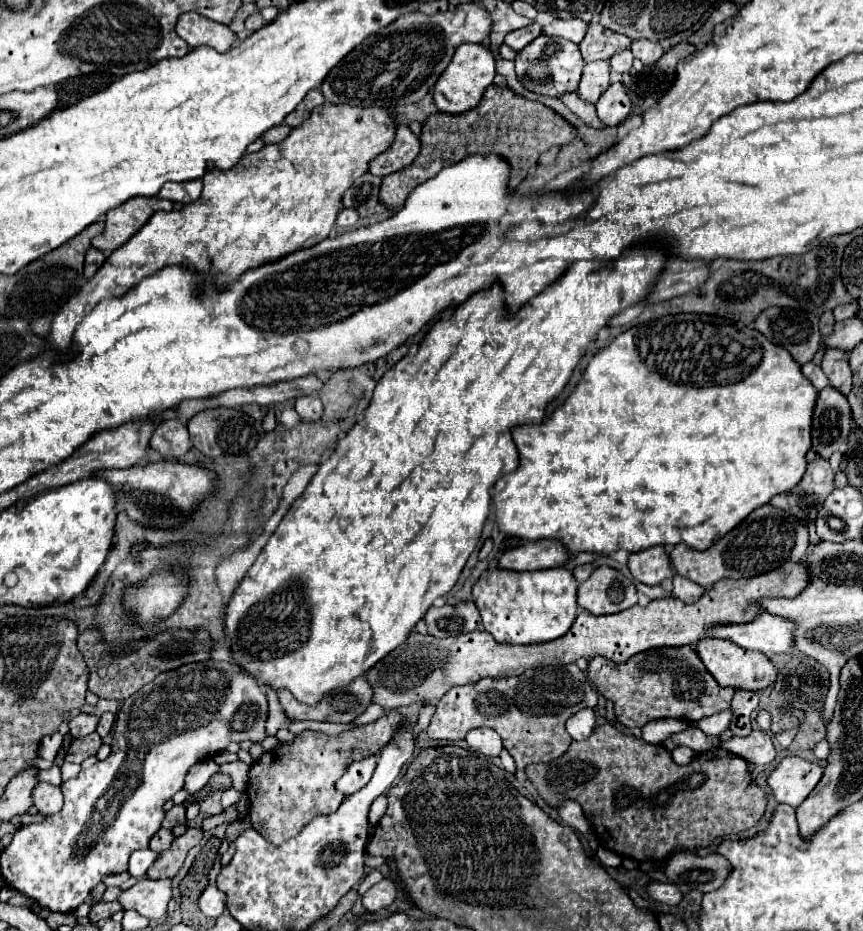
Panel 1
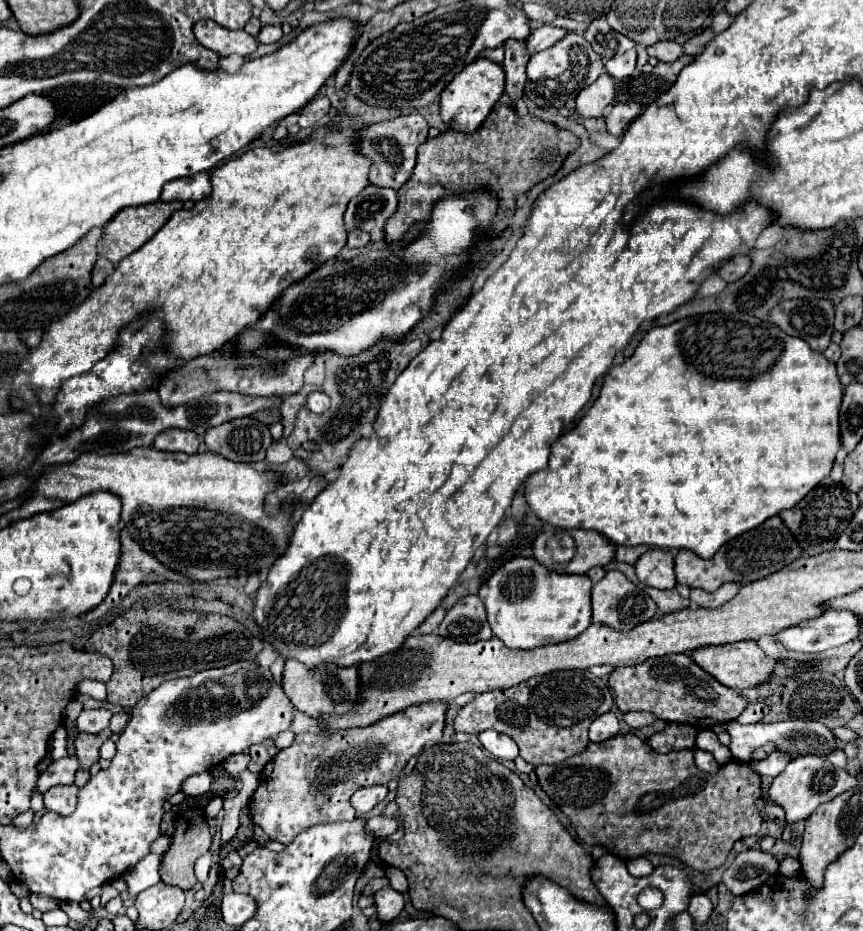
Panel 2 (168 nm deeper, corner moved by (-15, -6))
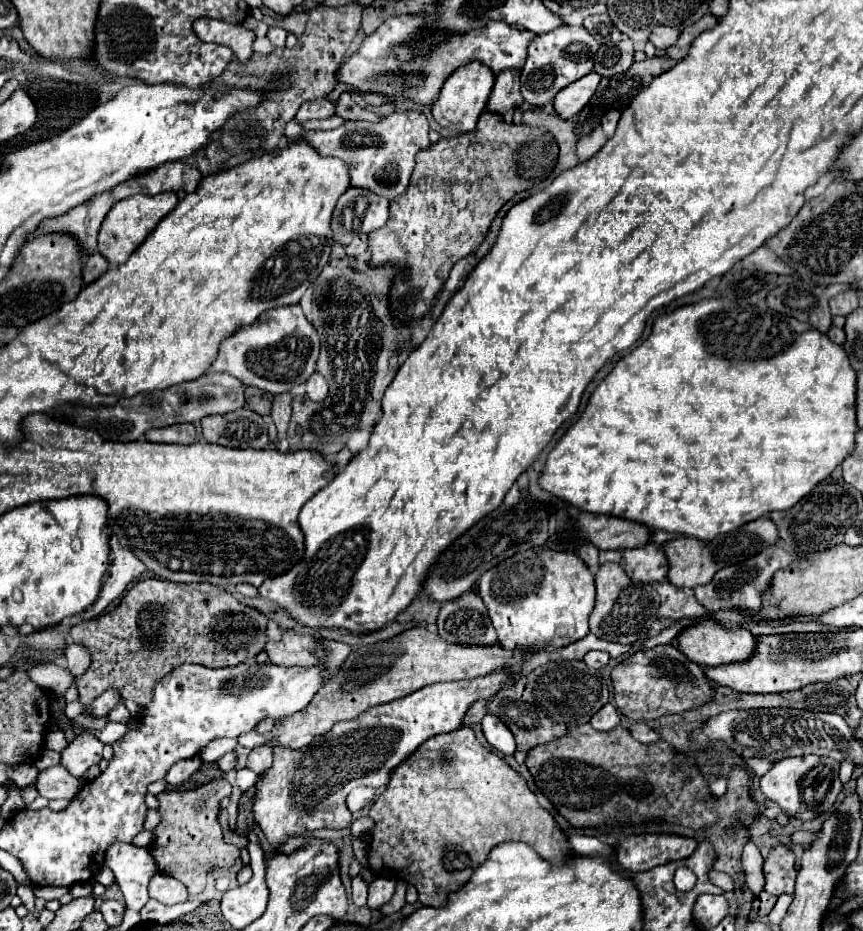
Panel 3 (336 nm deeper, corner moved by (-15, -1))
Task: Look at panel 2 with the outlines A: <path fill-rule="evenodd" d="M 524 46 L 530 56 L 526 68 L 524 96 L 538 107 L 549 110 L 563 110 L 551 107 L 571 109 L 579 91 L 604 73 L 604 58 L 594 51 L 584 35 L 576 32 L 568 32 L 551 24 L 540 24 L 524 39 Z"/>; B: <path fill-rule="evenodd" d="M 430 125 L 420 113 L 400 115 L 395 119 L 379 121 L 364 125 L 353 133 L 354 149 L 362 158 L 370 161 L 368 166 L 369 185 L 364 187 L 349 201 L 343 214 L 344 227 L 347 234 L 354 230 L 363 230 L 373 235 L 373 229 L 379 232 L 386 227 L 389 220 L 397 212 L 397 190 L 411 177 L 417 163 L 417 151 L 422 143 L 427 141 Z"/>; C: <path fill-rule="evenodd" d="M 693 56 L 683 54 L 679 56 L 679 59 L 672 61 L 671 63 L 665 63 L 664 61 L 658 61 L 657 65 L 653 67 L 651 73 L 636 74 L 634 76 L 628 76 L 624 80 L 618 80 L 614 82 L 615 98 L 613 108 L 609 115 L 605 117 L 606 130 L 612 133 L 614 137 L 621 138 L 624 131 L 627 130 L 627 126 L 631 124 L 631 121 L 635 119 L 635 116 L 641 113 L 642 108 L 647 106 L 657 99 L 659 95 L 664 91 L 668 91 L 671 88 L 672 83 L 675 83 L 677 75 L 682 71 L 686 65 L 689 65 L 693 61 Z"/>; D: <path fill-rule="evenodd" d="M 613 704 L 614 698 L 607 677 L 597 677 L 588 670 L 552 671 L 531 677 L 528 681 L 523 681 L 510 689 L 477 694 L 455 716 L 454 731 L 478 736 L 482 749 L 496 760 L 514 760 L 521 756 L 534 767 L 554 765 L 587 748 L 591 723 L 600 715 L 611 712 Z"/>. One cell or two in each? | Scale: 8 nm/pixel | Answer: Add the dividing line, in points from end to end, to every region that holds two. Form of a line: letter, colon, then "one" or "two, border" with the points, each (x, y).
A: two, border (567, 31), (547, 48), (530, 56)
B: two, border (369, 184), (387, 187), (395, 192)
C: two, border (614, 103), (616, 101), (637, 101), (643, 106)
D: two, border (478, 736), (483, 730), (489, 728), (496, 732), (503, 732), (517, 745), (519, 755)

